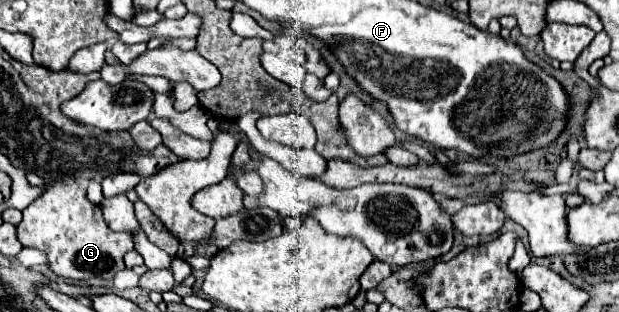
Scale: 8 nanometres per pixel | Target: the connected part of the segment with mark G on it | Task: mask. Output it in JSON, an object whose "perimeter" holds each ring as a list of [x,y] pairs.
{"perimeter":[[[88,180],[49,182],[49,189],[23,209],[23,219],[17,225],[17,237],[23,247],[45,251],[49,267],[65,279],[113,279],[117,271],[125,269],[123,255],[133,249],[133,239],[129,233],[117,233],[105,225],[101,207],[87,199]]]}

